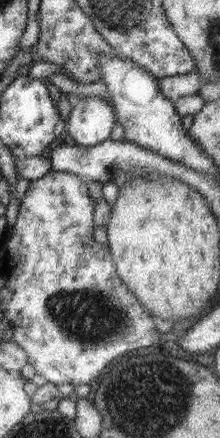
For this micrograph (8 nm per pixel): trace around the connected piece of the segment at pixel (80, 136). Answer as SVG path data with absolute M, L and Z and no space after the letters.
M97 96L74 98L67 133L77 146L91 147L110 140L116 119L111 103Z

